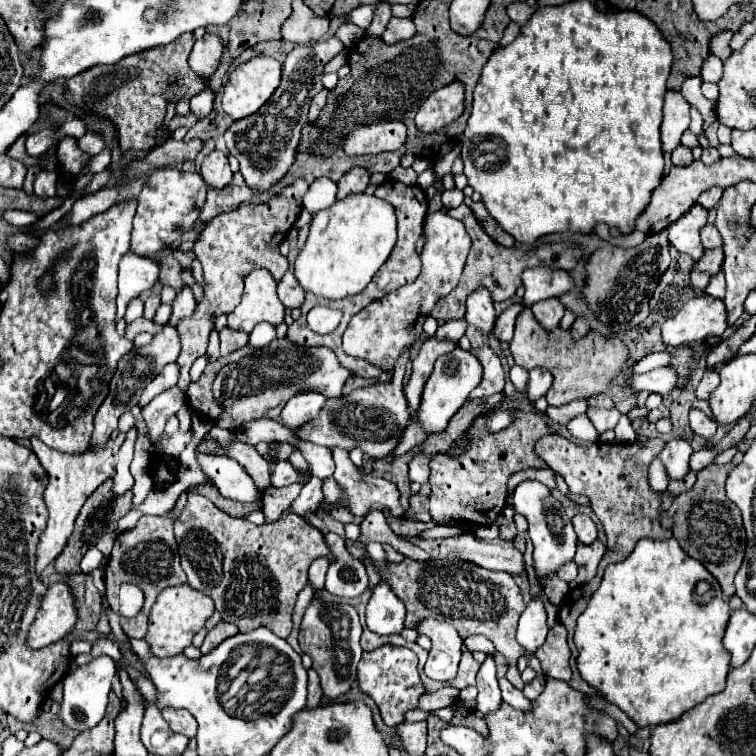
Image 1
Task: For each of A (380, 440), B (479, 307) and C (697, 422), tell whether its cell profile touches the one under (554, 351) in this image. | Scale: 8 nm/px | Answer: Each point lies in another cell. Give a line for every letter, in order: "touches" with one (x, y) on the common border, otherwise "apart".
A: apart
B: apart
C: apart

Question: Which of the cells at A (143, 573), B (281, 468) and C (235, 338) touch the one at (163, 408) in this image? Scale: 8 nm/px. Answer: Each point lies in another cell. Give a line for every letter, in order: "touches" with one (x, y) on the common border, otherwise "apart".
A: apart
B: apart
C: apart

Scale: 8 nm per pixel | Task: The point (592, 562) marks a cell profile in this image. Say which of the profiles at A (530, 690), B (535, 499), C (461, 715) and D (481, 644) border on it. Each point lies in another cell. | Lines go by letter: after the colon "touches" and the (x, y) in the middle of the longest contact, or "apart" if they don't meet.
A: apart
B: touches (575, 550)
C: apart
D: apart

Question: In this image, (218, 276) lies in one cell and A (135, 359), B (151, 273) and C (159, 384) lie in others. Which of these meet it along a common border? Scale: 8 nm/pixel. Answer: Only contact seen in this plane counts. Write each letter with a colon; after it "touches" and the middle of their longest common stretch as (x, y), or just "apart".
A: touches (180, 343)
B: apart
C: touches (178, 372)

